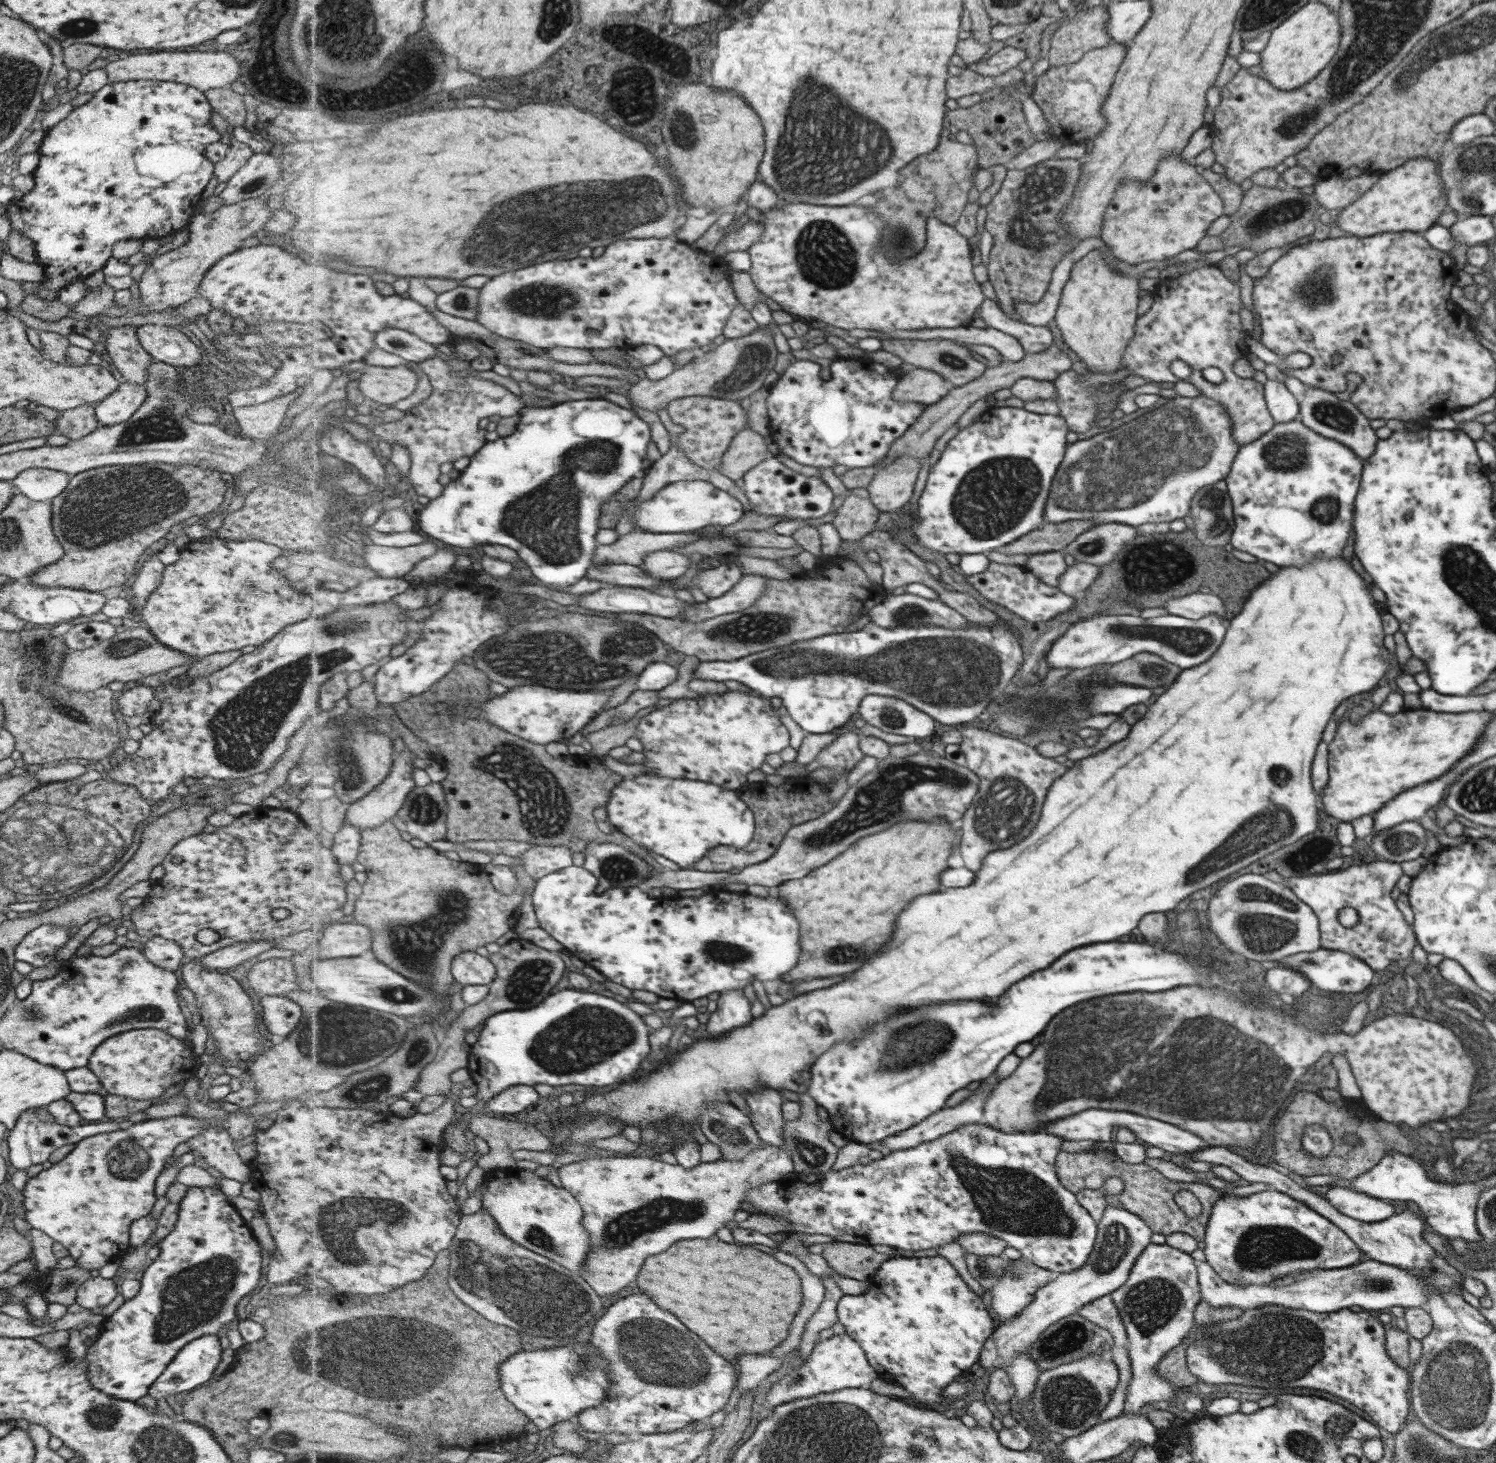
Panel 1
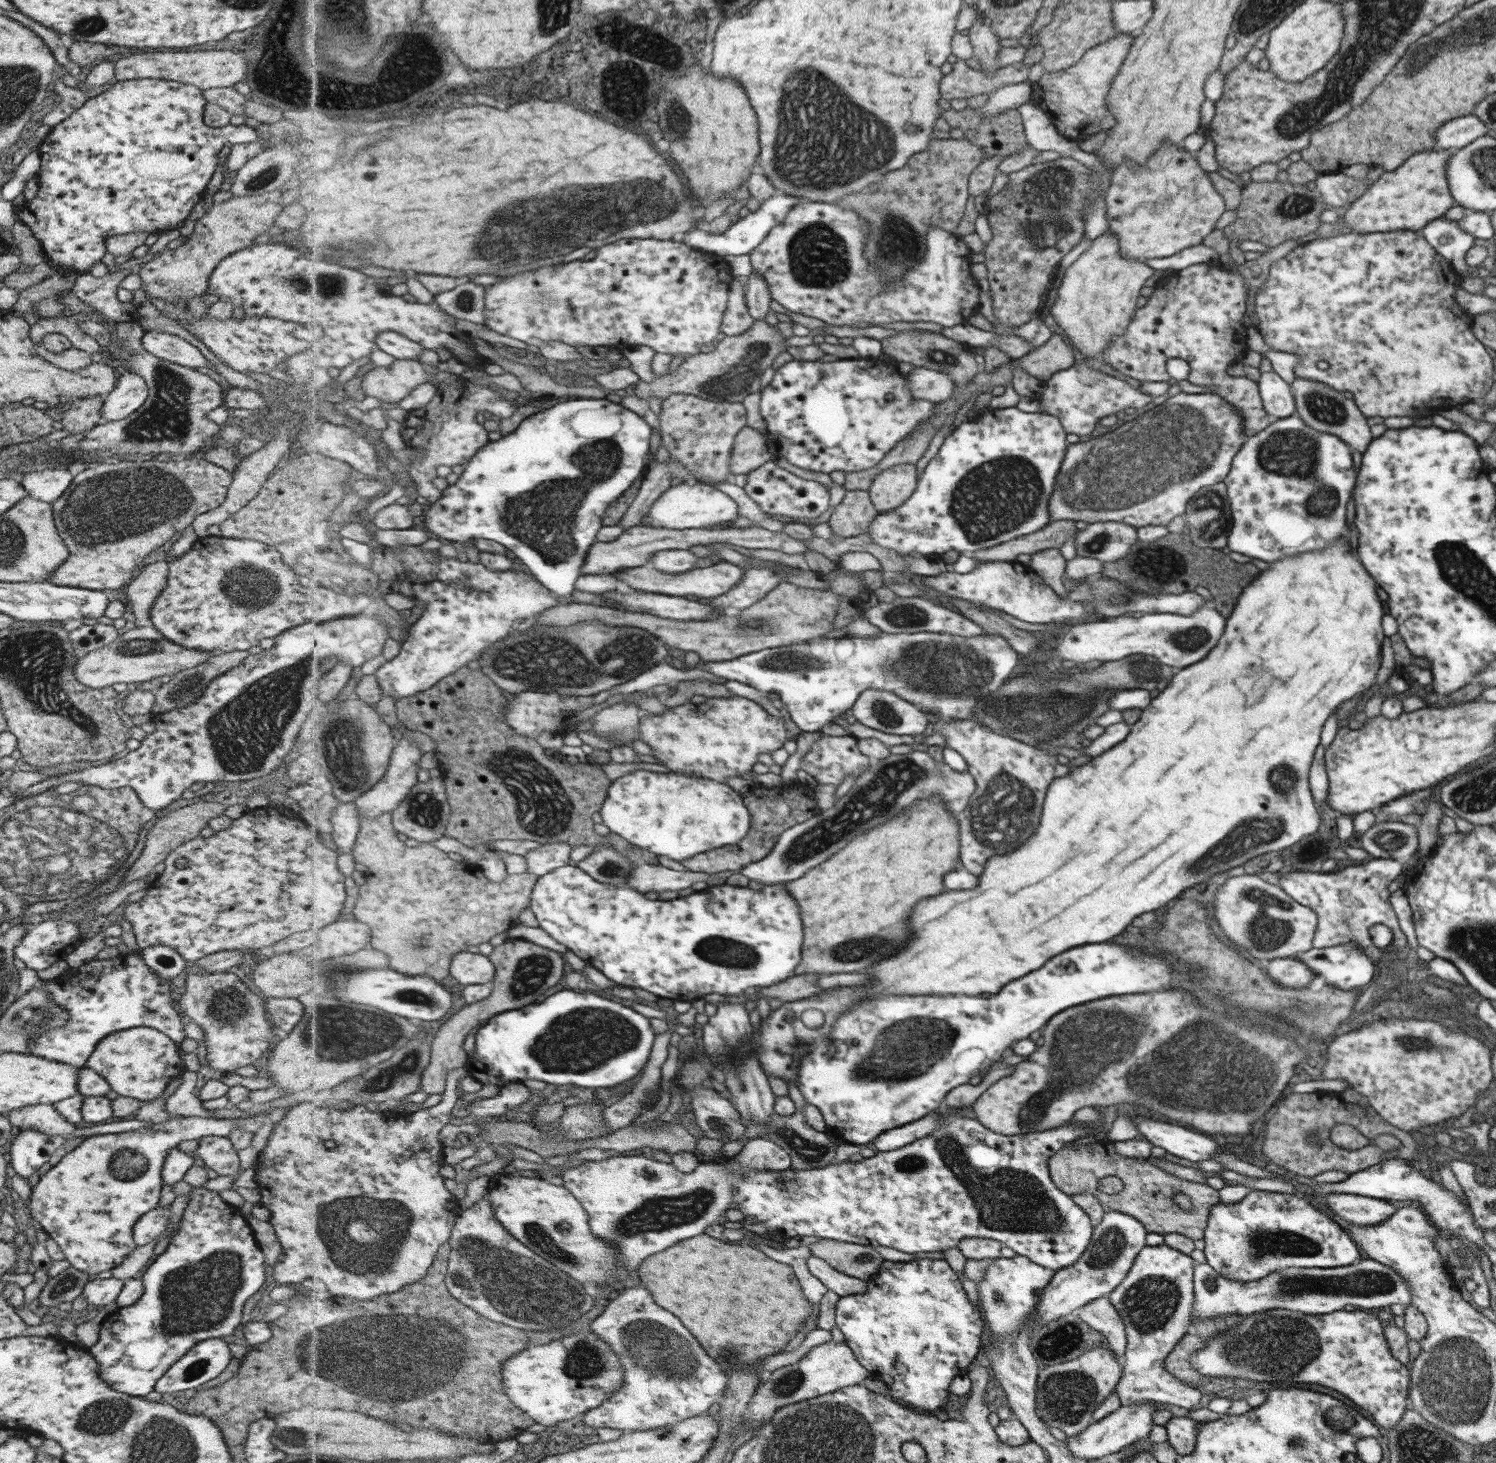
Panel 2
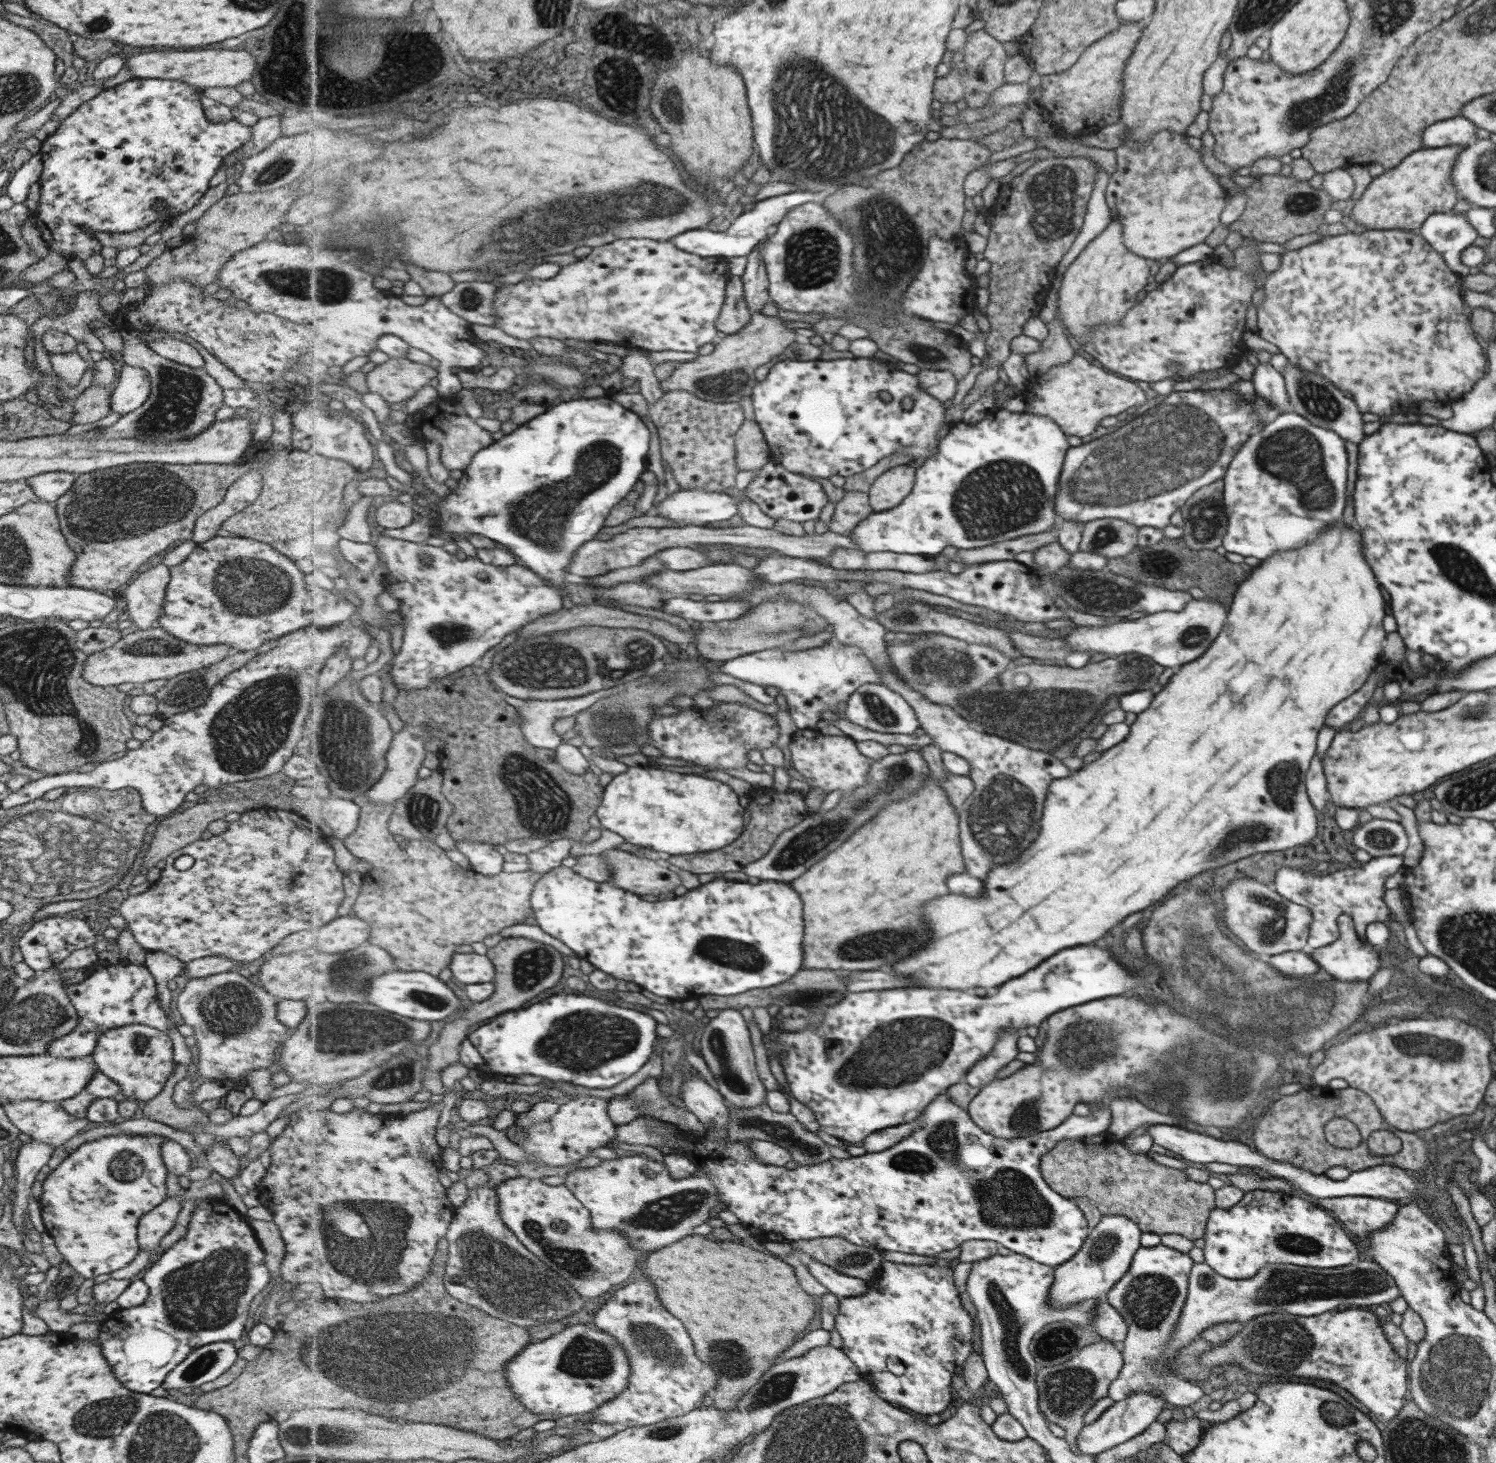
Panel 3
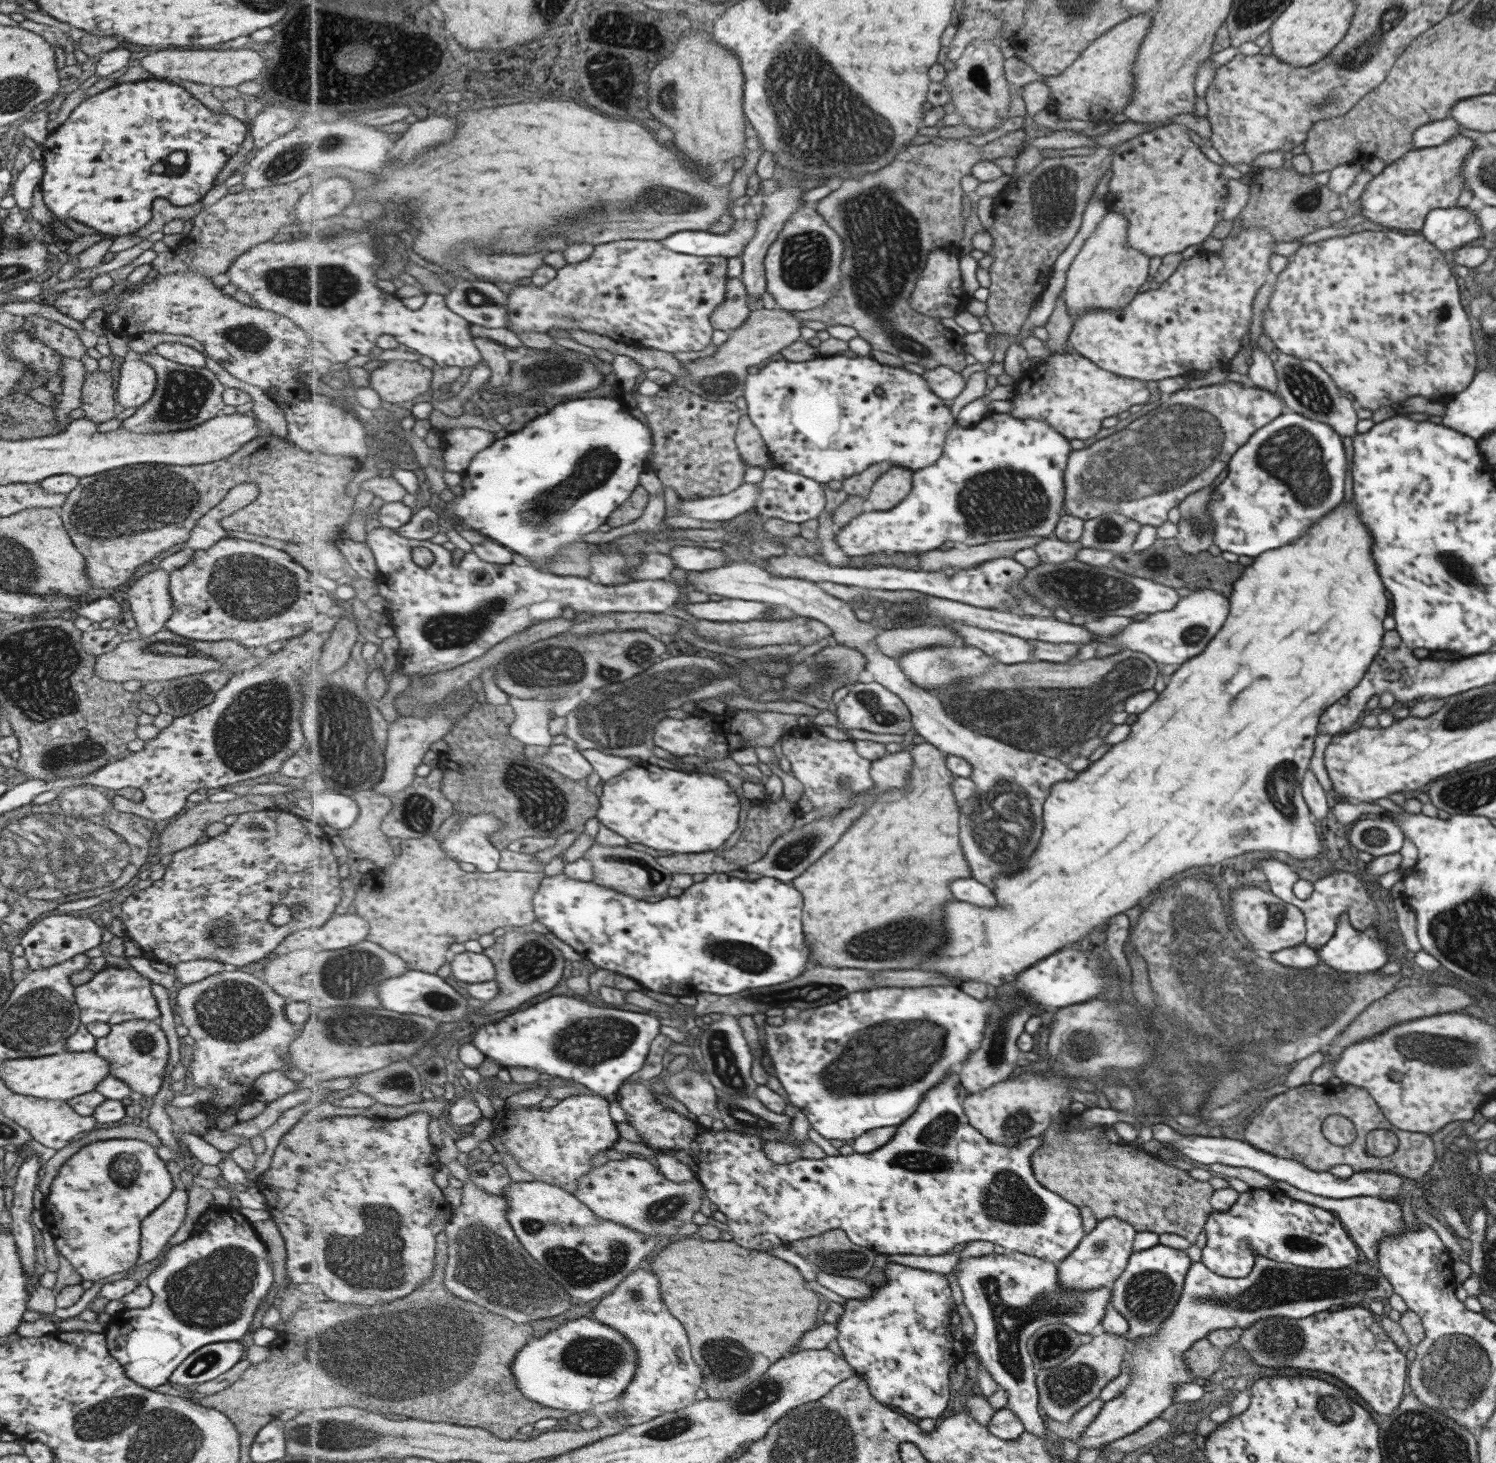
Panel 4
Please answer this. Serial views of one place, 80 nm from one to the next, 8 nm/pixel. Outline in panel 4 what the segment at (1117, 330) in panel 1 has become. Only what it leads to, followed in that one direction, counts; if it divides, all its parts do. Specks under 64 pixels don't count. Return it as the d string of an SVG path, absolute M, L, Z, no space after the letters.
M1108 210L1107 215L1098 223L1097 229L1086 240L1085 245L1074 257L1066 271L1064 302L1070 316L1075 319L1087 310L1103 308L1118 310L1129 306L1139 293L1140 286L1150 276L1148 256L1129 245L1129 221L1120 212Z

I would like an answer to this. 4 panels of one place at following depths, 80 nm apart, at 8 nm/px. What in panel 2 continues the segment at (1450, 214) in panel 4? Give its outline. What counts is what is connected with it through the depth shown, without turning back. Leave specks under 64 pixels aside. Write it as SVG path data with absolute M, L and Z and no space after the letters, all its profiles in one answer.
M1435 218L1422 228L1422 236L1453 266L1459 274L1466 274L1466 253L1474 246L1474 236L1458 226L1456 221Z

